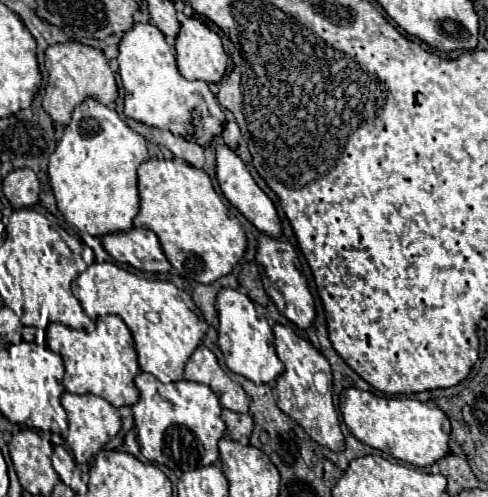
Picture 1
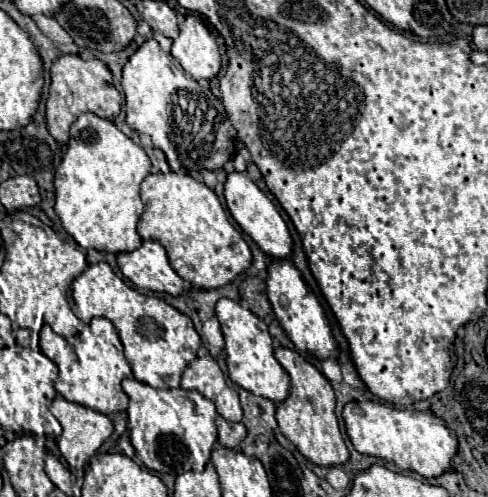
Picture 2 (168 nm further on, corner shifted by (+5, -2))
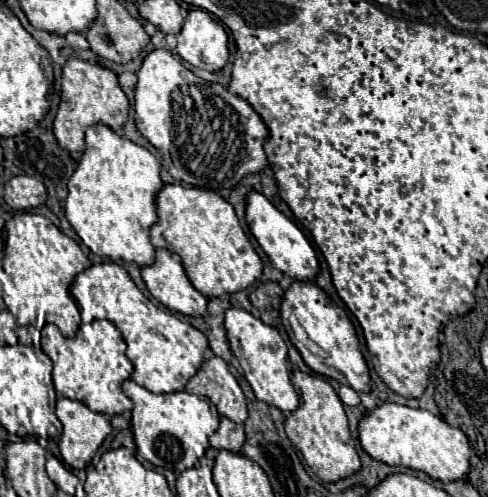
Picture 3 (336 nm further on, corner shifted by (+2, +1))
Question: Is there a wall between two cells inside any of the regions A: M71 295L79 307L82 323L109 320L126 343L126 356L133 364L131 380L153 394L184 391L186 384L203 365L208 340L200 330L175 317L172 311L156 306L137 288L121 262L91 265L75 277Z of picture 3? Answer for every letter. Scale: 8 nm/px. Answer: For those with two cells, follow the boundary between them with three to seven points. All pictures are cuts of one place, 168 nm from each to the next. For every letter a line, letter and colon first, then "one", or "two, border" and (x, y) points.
A: one

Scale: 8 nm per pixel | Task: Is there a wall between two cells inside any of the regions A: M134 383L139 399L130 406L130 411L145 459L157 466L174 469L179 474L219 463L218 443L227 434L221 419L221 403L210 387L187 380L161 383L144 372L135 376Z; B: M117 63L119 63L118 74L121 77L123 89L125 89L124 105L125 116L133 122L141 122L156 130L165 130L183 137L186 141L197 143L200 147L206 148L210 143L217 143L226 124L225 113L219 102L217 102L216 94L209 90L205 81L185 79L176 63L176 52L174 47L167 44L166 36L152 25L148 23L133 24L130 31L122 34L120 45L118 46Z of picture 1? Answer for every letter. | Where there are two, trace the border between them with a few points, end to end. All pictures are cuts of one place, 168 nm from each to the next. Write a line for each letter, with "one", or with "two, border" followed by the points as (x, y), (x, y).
A: one
B: one

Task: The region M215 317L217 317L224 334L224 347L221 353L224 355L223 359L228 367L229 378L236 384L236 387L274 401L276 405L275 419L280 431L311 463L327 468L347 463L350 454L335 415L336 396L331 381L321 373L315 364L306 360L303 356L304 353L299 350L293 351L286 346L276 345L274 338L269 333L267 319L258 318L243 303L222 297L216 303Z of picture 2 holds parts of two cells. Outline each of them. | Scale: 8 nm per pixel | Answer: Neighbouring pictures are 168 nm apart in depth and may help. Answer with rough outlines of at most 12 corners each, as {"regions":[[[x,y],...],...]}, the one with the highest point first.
{"regions":[[[222,297],[215,317],[236,387],[284,401],[290,376],[267,319]],[[276,345],[290,376],[276,403],[285,437],[319,466],[350,458],[331,381]]]}

